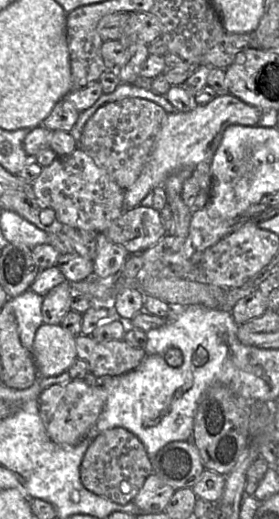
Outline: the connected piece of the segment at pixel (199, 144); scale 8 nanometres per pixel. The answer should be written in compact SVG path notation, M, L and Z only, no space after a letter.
M232 94L217 96L213 101L198 105L189 112L168 113L156 137L149 160L137 180L125 190L124 211L141 205L148 193L156 187L164 187L167 179L179 169L194 167L201 162L211 162L227 127L257 126L262 114L262 110Z

